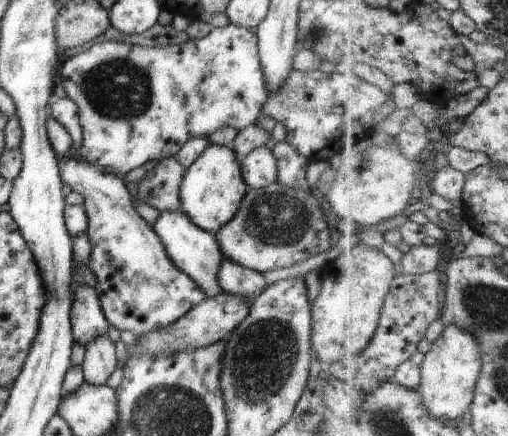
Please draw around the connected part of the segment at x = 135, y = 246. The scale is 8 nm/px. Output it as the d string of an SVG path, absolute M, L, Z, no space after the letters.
M57 156L57 160L63 184L69 185L72 191L77 191L83 197L82 207L87 215L86 235L91 247L87 257L87 267L95 277L93 289L109 326L119 332L128 331L137 339L149 331L167 327L191 307L203 301L205 298L203 289L196 287L195 281L179 271L167 258L159 237L153 232L152 227L135 212L131 204L133 199L123 183L123 177L101 173L99 167L74 157Z

